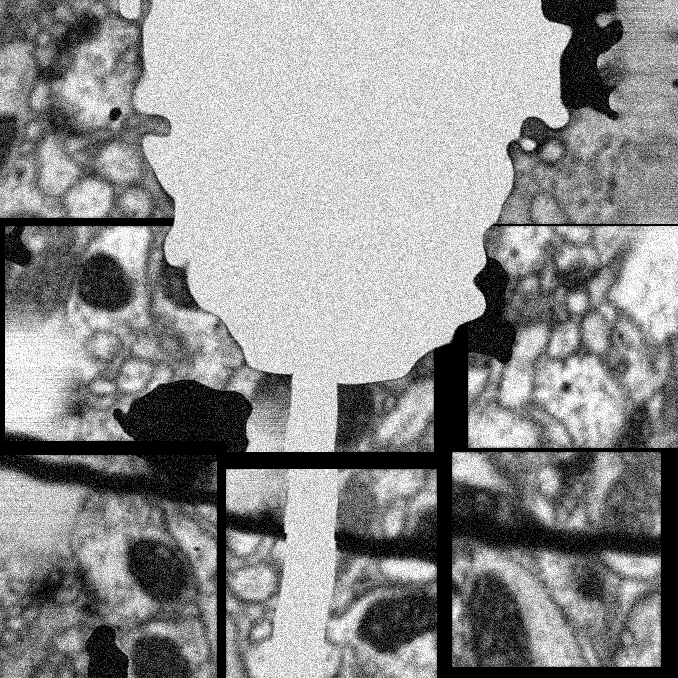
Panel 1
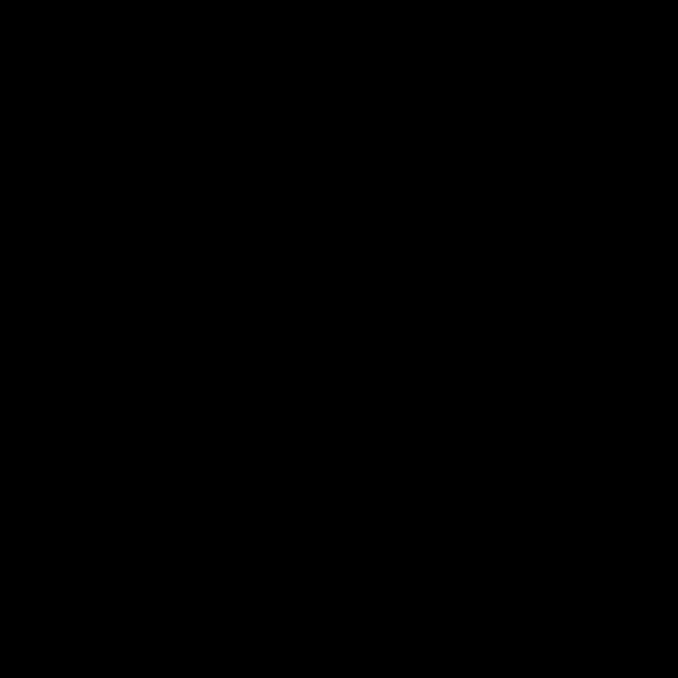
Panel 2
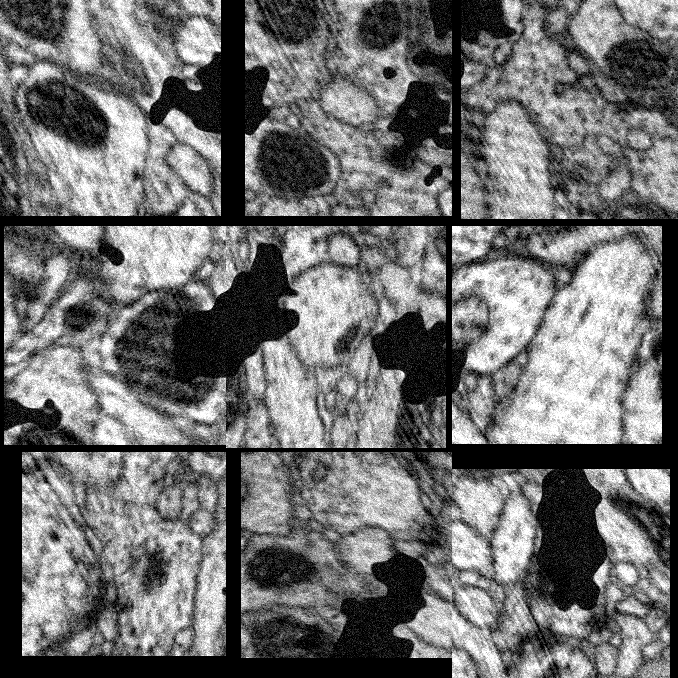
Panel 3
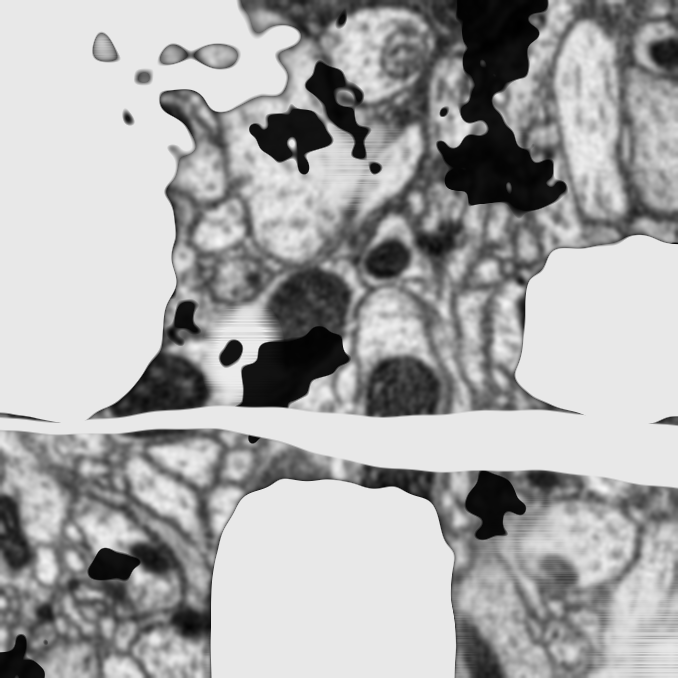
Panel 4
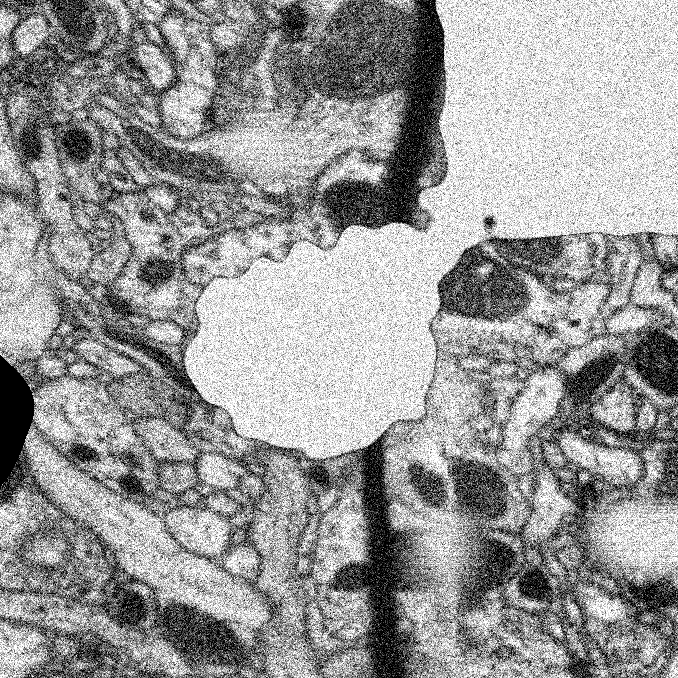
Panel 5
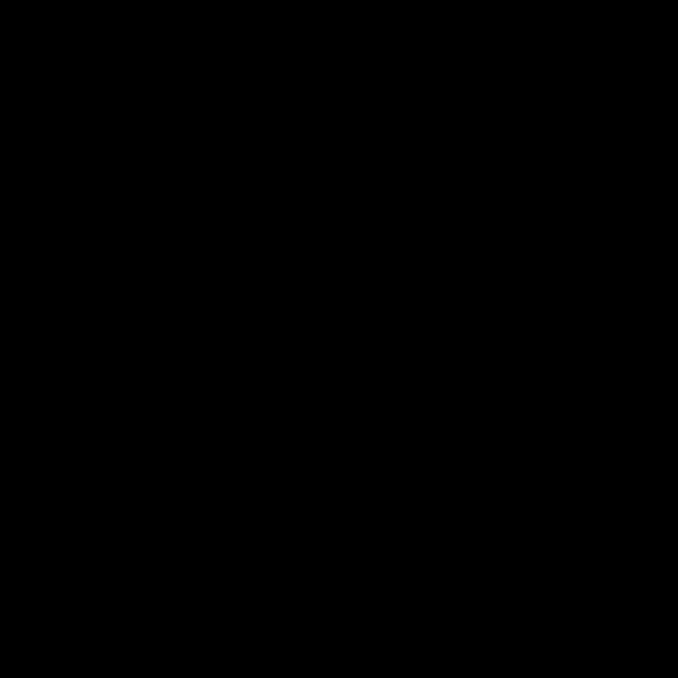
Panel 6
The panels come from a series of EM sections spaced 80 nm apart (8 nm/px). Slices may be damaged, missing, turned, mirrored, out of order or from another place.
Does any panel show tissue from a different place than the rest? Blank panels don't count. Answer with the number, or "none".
5

